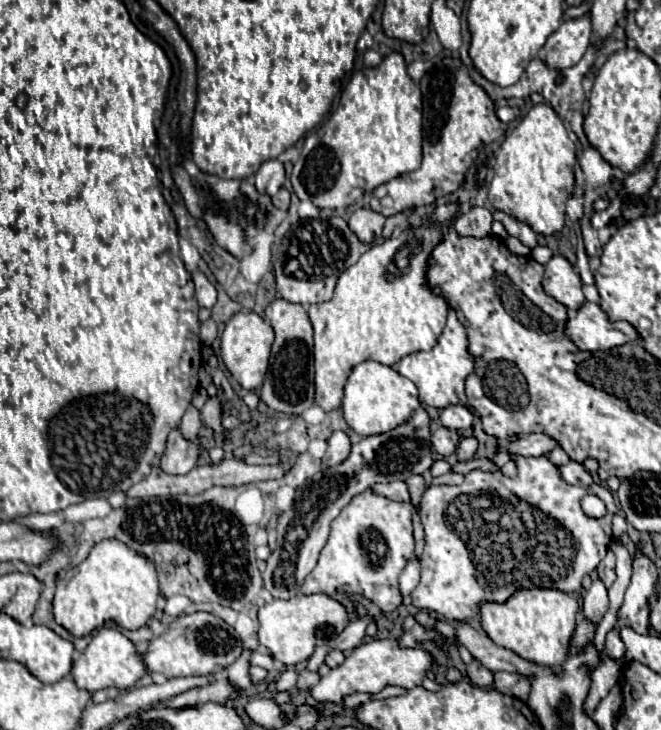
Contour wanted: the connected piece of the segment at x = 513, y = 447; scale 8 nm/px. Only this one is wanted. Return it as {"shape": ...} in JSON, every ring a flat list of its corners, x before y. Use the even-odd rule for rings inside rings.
{"shape":[[529,434,515,442,509,442,507,446,503,446,503,450,511,454,523,454,523,456,545,456,557,446,559,442,547,434]]}

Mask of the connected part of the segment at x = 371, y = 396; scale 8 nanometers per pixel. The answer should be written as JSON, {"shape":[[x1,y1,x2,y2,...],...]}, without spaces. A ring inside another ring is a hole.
{"shape":[[367,360,355,366,353,372,349,374,341,410,345,414,347,424,359,436,371,436,371,434,385,434,397,428,399,424,407,422,419,406,421,406,419,392,409,378,403,378,399,372,395,372,389,366]]}

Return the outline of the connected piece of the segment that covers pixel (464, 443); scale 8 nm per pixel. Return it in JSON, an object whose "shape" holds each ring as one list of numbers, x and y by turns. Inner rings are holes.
{"shape":[[463,438,459,442,459,448,457,448,455,454,463,462,463,460,471,460,473,454,475,454,475,450,477,450,477,440,475,438]]}

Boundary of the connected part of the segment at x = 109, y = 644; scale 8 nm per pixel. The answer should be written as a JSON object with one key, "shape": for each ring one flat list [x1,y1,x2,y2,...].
{"shape":[[103,628,93,636,93,640,85,648,85,652,73,662,71,674,75,678,75,684,87,692,105,690,105,688,129,690,135,686,135,682,139,678,143,678,147,674,147,668,145,668,143,656,139,654,137,646,127,636,123,636,115,628]]}

